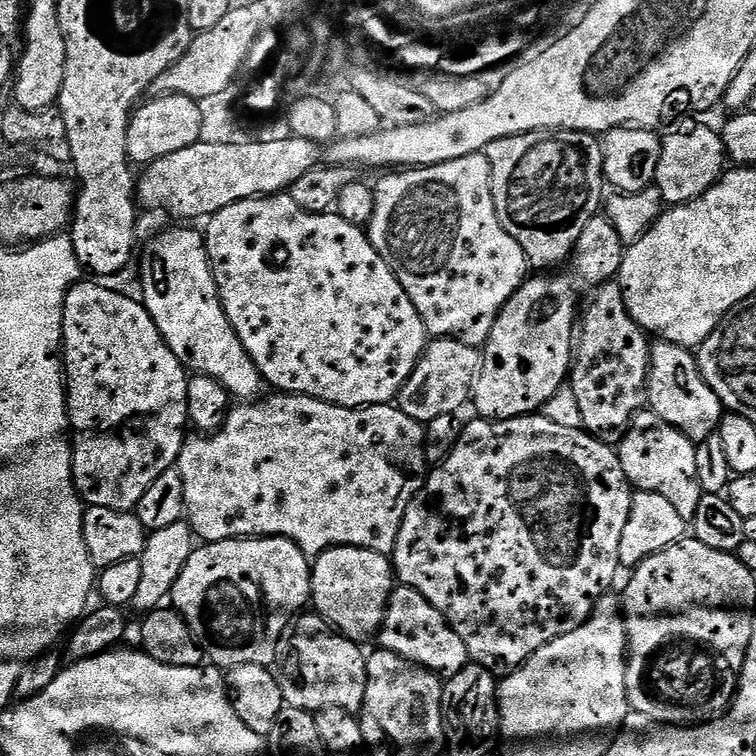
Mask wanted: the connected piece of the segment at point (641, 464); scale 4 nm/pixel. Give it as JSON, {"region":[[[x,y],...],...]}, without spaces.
{"region":[[[641,410],[633,418],[628,433],[621,438],[618,455],[633,489],[662,494],[686,522],[694,518],[702,493],[698,482],[696,444],[689,436],[670,426],[670,422],[662,422],[662,418],[651,410]]]}

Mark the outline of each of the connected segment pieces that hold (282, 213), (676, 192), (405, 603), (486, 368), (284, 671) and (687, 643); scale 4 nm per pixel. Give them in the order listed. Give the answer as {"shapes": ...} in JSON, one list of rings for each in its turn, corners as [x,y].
{"shapes":[[[[288,194],[239,200],[215,212],[207,224],[208,260],[212,263],[212,277],[220,291],[220,301],[230,318],[230,326],[234,326],[254,366],[258,366],[260,375],[269,385],[273,384],[276,387],[273,389],[284,394],[313,396],[343,408],[365,408],[367,404],[392,404],[399,397],[402,386],[408,381],[410,374],[414,374],[414,366],[418,366],[430,337],[422,318],[418,318],[414,302],[410,302],[410,294],[402,290],[402,282],[398,282],[394,270],[390,270],[390,266],[381,258],[378,250],[374,250],[364,228],[354,226],[335,214],[308,212],[300,208]]],[[[696,128],[693,132],[672,132],[660,141],[655,187],[662,190],[665,205],[688,204],[706,194],[726,171],[726,155],[721,133],[715,128]]],[[[403,586],[393,587],[392,597],[388,599],[388,609],[384,615],[384,621],[378,633],[379,647],[385,652],[393,652],[402,658],[406,658],[411,664],[419,664],[422,668],[427,668],[430,672],[435,672],[441,677],[447,678],[458,674],[470,662],[470,657],[462,638],[454,634],[454,630],[418,594],[418,590]]],[[[597,214],[590,218],[590,222],[586,222],[586,230],[582,230],[582,238],[578,238],[567,267],[555,274],[545,275],[548,276],[545,280],[525,279],[524,285],[509,298],[498,314],[494,330],[490,330],[490,338],[483,345],[480,375],[470,397],[471,407],[476,407],[477,417],[509,420],[515,416],[539,413],[544,404],[554,398],[558,389],[565,387],[572,370],[574,341],[578,336],[578,313],[582,308],[580,296],[587,297],[600,285],[609,283],[619,273],[625,251],[626,245],[618,238],[618,230],[614,230],[607,215]]],[[[301,614],[292,621],[276,651],[274,671],[285,705],[305,708],[313,714],[326,706],[342,706],[348,712],[359,713],[366,698],[366,652],[357,641],[337,632],[323,616],[308,615]]],[[[672,636],[660,640],[648,656],[644,656],[644,664],[640,664],[640,692],[644,692],[644,700],[652,700],[652,704],[660,704],[664,708],[665,715],[660,717],[662,724],[694,724],[705,721],[707,718],[723,713],[725,704],[718,702],[718,698],[728,697],[733,693],[734,676],[731,671],[735,669],[732,661],[715,644],[708,643],[695,636]]]]}

